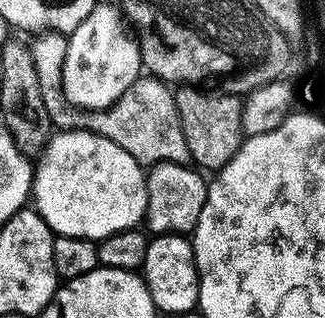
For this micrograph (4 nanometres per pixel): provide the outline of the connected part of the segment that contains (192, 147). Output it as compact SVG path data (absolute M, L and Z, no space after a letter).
M178 90L175 95L177 112L183 125L183 137L187 137L190 160L202 172L216 173L229 164L231 157L235 157L235 153L241 148L242 142L246 138L243 127L245 104L235 95L220 93L205 93L209 95L203 95L199 91L202 90Z

